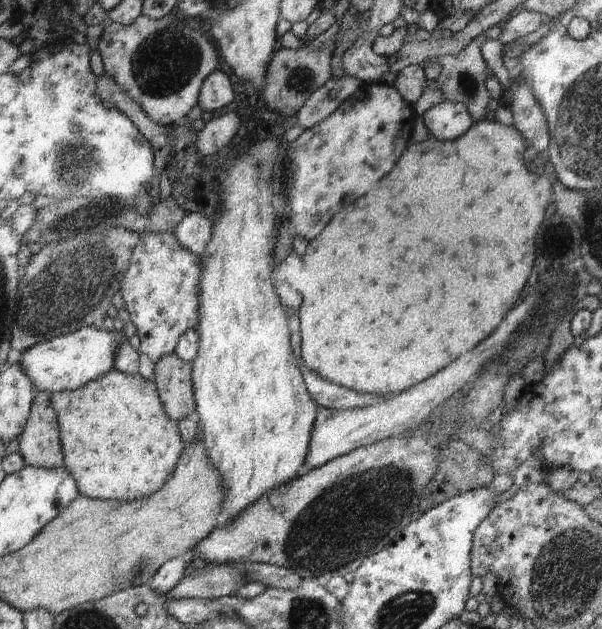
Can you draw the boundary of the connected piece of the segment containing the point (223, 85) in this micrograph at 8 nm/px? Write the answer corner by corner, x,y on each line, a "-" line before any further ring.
217,69
204,80
199,93
198,106
206,113
214,113
228,106
232,100
234,92
229,77

